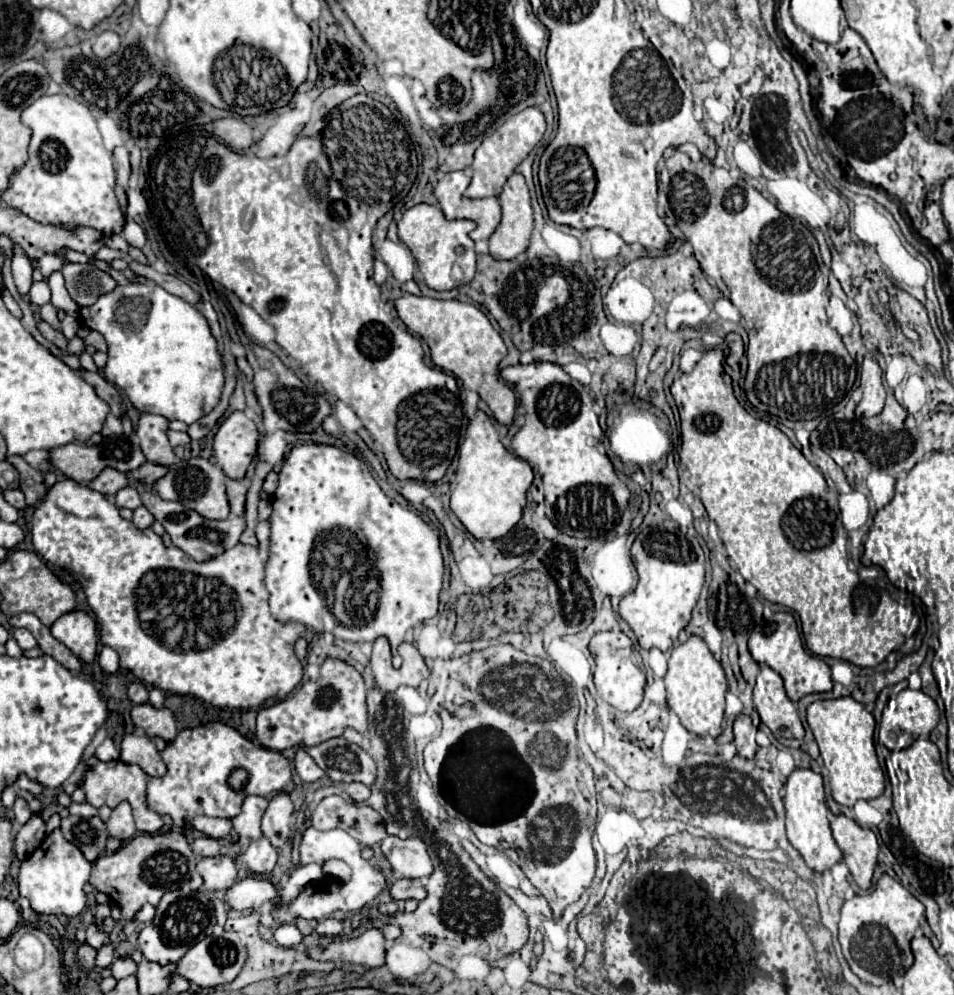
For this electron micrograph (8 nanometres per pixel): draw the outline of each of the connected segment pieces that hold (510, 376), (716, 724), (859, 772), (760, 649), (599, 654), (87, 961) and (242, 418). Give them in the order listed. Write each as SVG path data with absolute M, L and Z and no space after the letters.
M531 362L515 364L501 370L501 378L511 382L519 392L521 406L525 408L525 424L513 438L513 450L519 458L527 460L543 476L545 488L545 514L547 518L567 536L591 538L611 532L623 516L629 500L627 486L613 472L613 464L601 444L601 426L597 414L593 412L593 398L583 384L573 380L559 364L551 362Z
M691 636L685 644L679 644L671 650L669 670L665 674L667 686L667 704L679 718L679 722L695 736L713 736L721 734L723 714L725 714L725 692L727 692L727 678L721 664L713 658L707 644Z
M851 696L837 700L817 700L807 708L807 722L813 730L815 742L819 744L825 768L829 770L829 786L835 802L853 808L861 798L871 800L883 794L885 778L873 748L875 718L861 702L853 700Z
M775 612L769 620L765 620L761 626L757 626L751 632L747 646L749 646L749 652L751 652L753 660L759 666L767 664L769 668L773 668L775 672L779 672L783 676L787 696L793 702L797 702L799 698L803 698L811 692L829 692L833 688L829 666L825 664L825 660L809 654L803 648L801 636L797 632L797 624L795 624L795 620L789 612Z
M609 630L599 632L591 638L589 650L593 654L595 670L593 679L597 694L623 712L633 712L641 700L643 700L643 688L645 688L645 670L641 668L641 656L637 650L633 650L633 644L629 636L625 636L621 630Z
M81 944L79 950L77 950L77 956L79 956L79 964L85 968L85 970L93 970L95 968L95 956L97 956L97 950L89 944Z
M233 412L217 430L213 456L231 480L243 480L257 454L259 430L243 412Z

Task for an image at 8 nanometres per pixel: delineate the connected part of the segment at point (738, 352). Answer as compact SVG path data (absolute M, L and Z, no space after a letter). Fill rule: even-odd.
M727 334L725 336L725 344L729 346L729 356L727 356L727 364L735 366L739 364L741 356L743 356L743 340L739 334Z

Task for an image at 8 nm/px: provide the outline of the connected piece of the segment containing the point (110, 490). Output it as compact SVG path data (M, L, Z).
M105 468L95 480L91 480L89 482L89 488L91 490L97 490L97 492L101 492L103 496L115 496L121 488L125 488L127 486L127 478L125 478L125 474L121 474L121 472L117 472L117 470L113 470L113 468Z

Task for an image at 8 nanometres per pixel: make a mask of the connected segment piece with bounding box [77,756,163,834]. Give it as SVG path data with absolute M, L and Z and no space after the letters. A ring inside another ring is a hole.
M91 756L87 760L83 760L81 764L81 778L77 782L79 788L85 790L85 798L91 806L99 808L103 804L107 804L109 808L115 808L119 802L127 800L133 808L133 816L137 820L137 830L139 832L147 832L147 834L155 834L161 830L163 822L161 816L153 810L149 810L147 802L145 802L145 784L147 784L147 774L139 768L139 766L131 766L125 764L121 760L111 760L111 762L101 762L99 758Z

